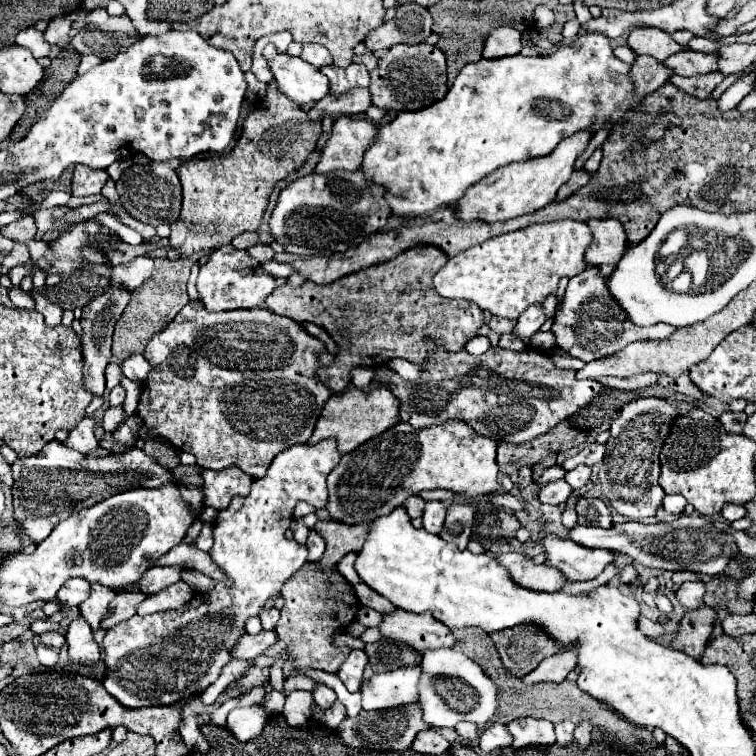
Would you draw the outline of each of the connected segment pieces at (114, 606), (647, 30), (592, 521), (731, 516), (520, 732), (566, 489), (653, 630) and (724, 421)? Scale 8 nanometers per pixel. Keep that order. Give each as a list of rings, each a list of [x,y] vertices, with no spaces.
[[[125,591],[125,593],[117,593],[115,599],[111,601],[111,611],[107,615],[107,619],[103,619],[103,629],[111,629],[113,625],[131,619],[137,613],[139,603],[145,599],[145,593],[139,591]]]
[[[637,27],[629,33],[629,47],[635,55],[651,55],[657,61],[665,61],[667,57],[683,51],[685,47],[675,43],[671,35],[663,33],[655,27]]]
[[[581,497],[577,501],[577,523],[585,525],[585,527],[611,527],[611,515],[607,505],[601,499],[589,499],[589,497]]]
[[[725,505],[725,509],[723,509],[721,515],[723,515],[725,521],[733,523],[733,521],[745,517],[745,505]]]
[[[523,717],[515,719],[507,725],[507,729],[513,735],[513,747],[531,747],[531,745],[553,745],[555,743],[555,731],[553,723],[545,719],[535,717]]]
[[[559,479],[559,481],[547,483],[547,485],[541,487],[539,501],[541,503],[551,503],[551,505],[561,505],[561,503],[565,503],[569,499],[571,493],[573,493],[571,485],[565,479]]]
[[[641,617],[641,619],[639,619],[639,627],[641,627],[643,633],[645,633],[647,637],[651,637],[651,639],[657,639],[657,637],[665,635],[663,625],[661,625],[661,623],[655,623],[655,621],[649,621],[647,617]]]
[[[727,411],[727,413],[723,413],[721,417],[719,417],[719,421],[721,421],[721,425],[725,427],[725,429],[729,429],[731,433],[741,433],[743,431],[743,427],[745,427],[745,421],[747,421],[747,415],[745,413],[731,413],[731,411]]]

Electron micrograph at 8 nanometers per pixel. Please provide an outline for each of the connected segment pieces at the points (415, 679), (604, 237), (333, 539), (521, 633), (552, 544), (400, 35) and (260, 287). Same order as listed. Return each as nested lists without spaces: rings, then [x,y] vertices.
[[[407,665],[397,671],[373,675],[363,687],[363,709],[383,711],[401,705],[419,703],[419,675],[421,667]]]
[[[591,219],[587,225],[593,231],[593,241],[585,253],[585,261],[593,267],[617,263],[627,249],[623,225],[617,219]]]
[[[317,521],[317,525],[313,525],[313,531],[317,531],[327,543],[321,563],[333,565],[345,553],[349,553],[349,551],[359,553],[361,551],[361,547],[367,539],[367,533],[369,533],[369,523],[339,525],[337,521]]]
[[[517,625],[517,629],[491,633],[491,641],[497,647],[503,667],[515,677],[525,677],[545,657],[559,651],[555,641],[551,641],[545,633],[539,633],[535,625]]]
[[[545,535],[543,547],[547,563],[557,567],[569,581],[595,579],[613,561],[613,553],[607,549],[589,549],[575,541],[561,541],[555,535]]]
[[[415,3],[397,9],[397,17],[365,37],[365,45],[371,51],[391,49],[397,43],[421,43],[431,33],[431,13]]]
[[[233,245],[219,247],[211,253],[209,261],[201,267],[197,279],[199,299],[207,311],[231,311],[231,309],[255,309],[265,303],[269,293],[275,289],[275,277],[267,273],[257,259],[247,251],[235,249]]]

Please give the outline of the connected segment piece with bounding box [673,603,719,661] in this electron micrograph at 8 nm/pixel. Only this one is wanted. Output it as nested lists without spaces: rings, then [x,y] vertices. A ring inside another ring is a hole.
[[[709,603],[699,607],[697,611],[687,611],[679,623],[679,633],[677,639],[673,641],[673,647],[699,661],[717,625],[719,625],[719,613]]]

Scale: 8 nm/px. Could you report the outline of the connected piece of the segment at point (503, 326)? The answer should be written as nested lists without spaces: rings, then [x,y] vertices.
[[[493,317],[489,321],[489,327],[491,327],[491,331],[503,335],[503,333],[511,333],[511,329],[515,327],[515,321],[503,321],[503,317]]]

